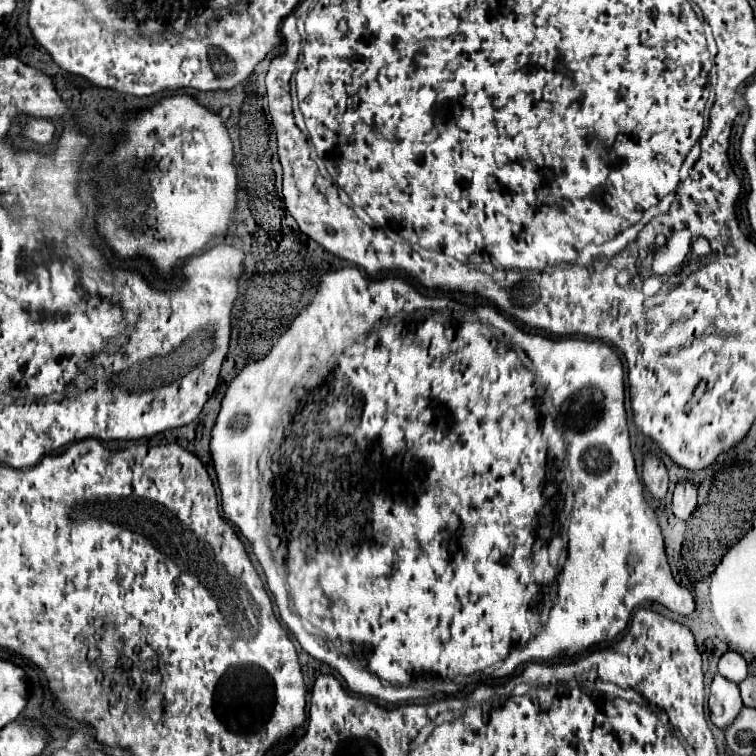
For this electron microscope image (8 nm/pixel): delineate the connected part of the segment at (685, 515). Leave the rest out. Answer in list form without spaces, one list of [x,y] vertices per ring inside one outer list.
[[[691,482],[677,484],[673,492],[673,514],[677,520],[689,520],[697,506],[697,488]]]

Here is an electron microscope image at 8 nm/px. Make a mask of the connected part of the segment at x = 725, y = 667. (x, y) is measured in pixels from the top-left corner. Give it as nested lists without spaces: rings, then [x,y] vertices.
[[[733,650],[725,652],[721,656],[721,660],[719,660],[719,674],[725,676],[727,680],[735,682],[735,684],[743,682],[747,678],[747,674],[749,674],[745,658],[739,652],[733,652]]]

